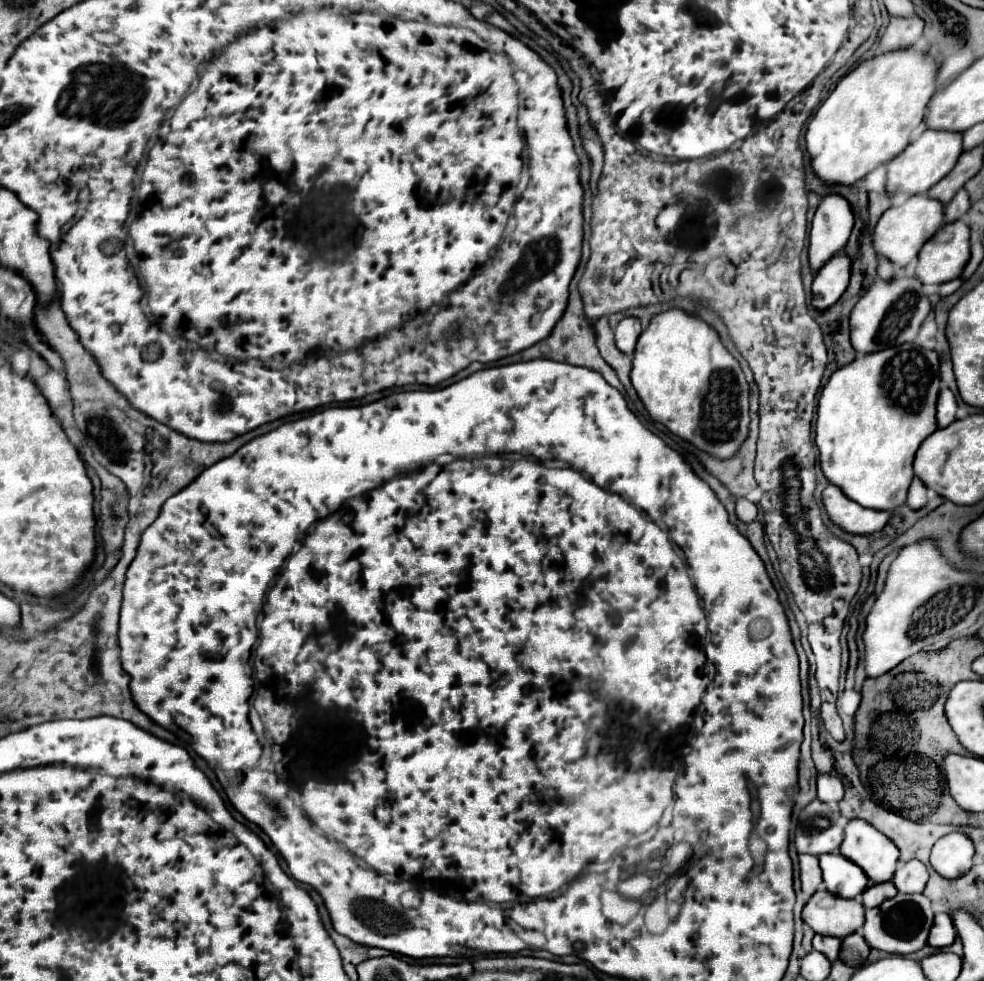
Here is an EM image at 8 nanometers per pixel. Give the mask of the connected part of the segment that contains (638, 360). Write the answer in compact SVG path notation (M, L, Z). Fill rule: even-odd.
M682 308L656 314L638 338L632 386L648 414L702 452L728 458L748 436L748 382L718 332Z

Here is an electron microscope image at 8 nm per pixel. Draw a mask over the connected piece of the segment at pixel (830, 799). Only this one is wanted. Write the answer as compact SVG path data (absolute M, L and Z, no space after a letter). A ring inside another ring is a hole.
M820 774L818 780L816 780L816 786L818 786L818 800L824 802L824 804L836 804L844 798L842 782L834 776Z

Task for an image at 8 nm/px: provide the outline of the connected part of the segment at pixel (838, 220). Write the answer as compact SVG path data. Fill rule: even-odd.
M828 194L820 202L810 228L810 264L818 270L844 248L854 226L850 202L840 194Z

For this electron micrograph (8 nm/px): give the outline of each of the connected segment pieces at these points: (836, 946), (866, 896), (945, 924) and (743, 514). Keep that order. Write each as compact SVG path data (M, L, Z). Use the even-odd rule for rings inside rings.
M816 934L814 940L812 940L812 946L814 946L814 950L822 952L824 956L828 956L830 962L834 962L838 958L838 954L840 954L840 940L836 940L832 936Z
M884 882L884 884L874 884L868 886L862 894L862 904L866 908L876 908L880 906L884 900L890 900L892 896L896 896L896 888L892 882Z
M940 912L934 916L934 926L930 928L930 936L928 936L928 946L932 948L946 948L954 942L956 938L956 928L954 922L948 914Z
M738 498L738 500L736 500L736 514L738 514L738 518L740 518L742 522L752 522L752 520L756 518L756 514L758 514L758 508L756 508L756 504L752 504L750 500Z

